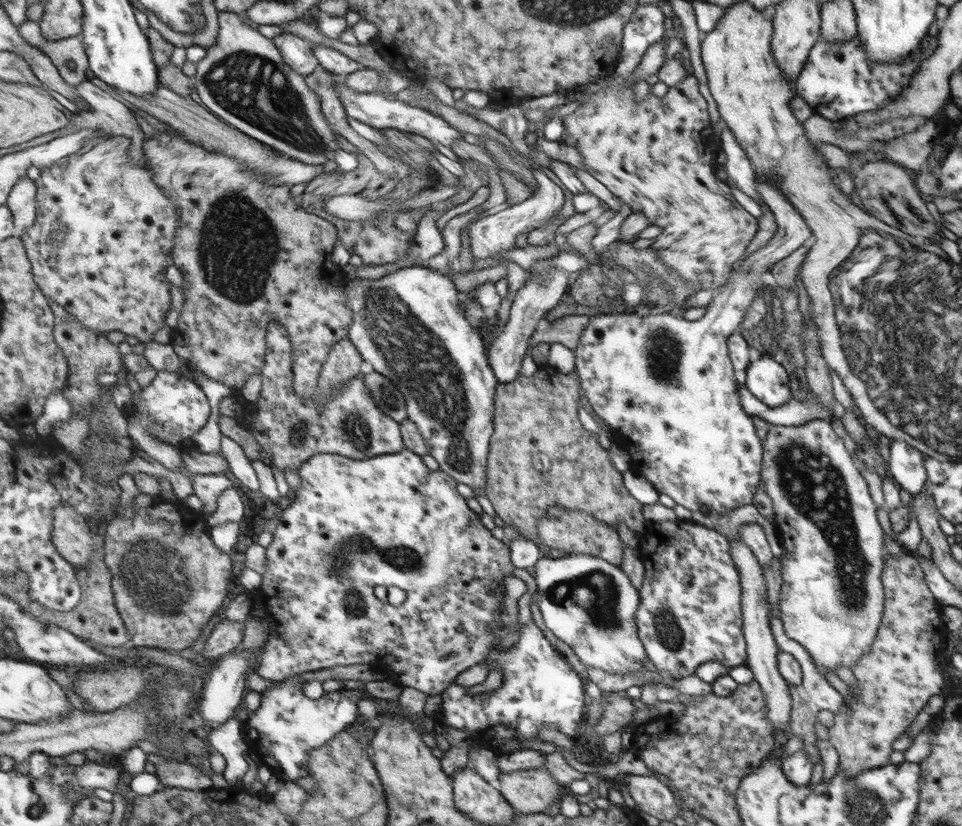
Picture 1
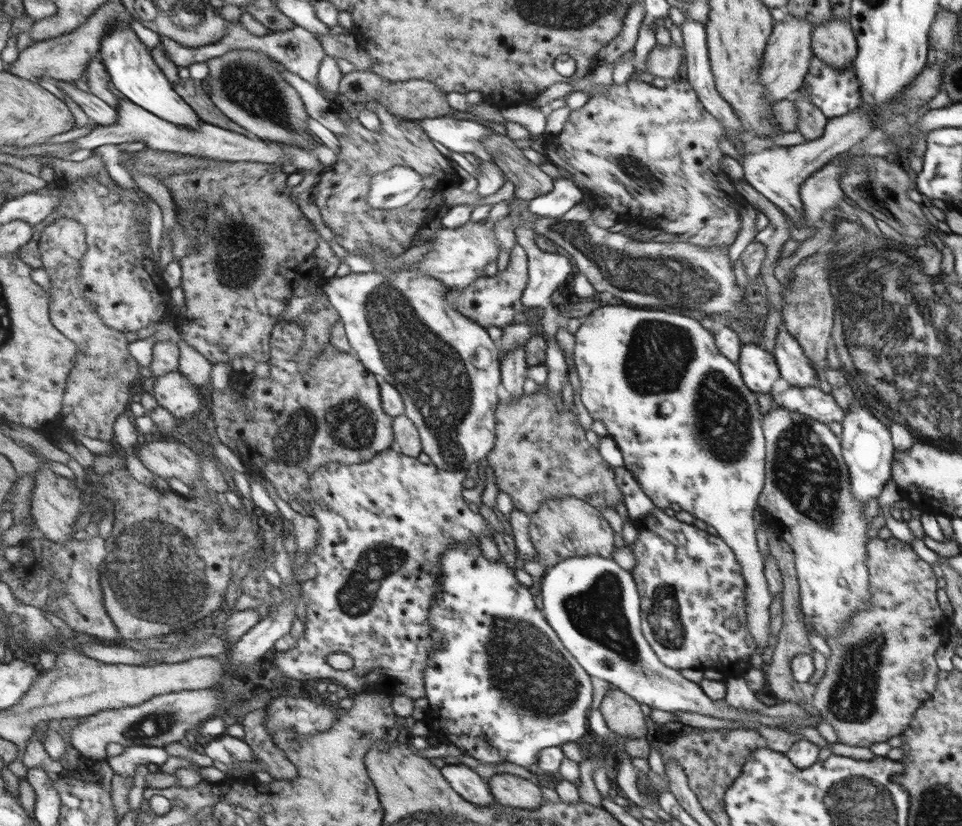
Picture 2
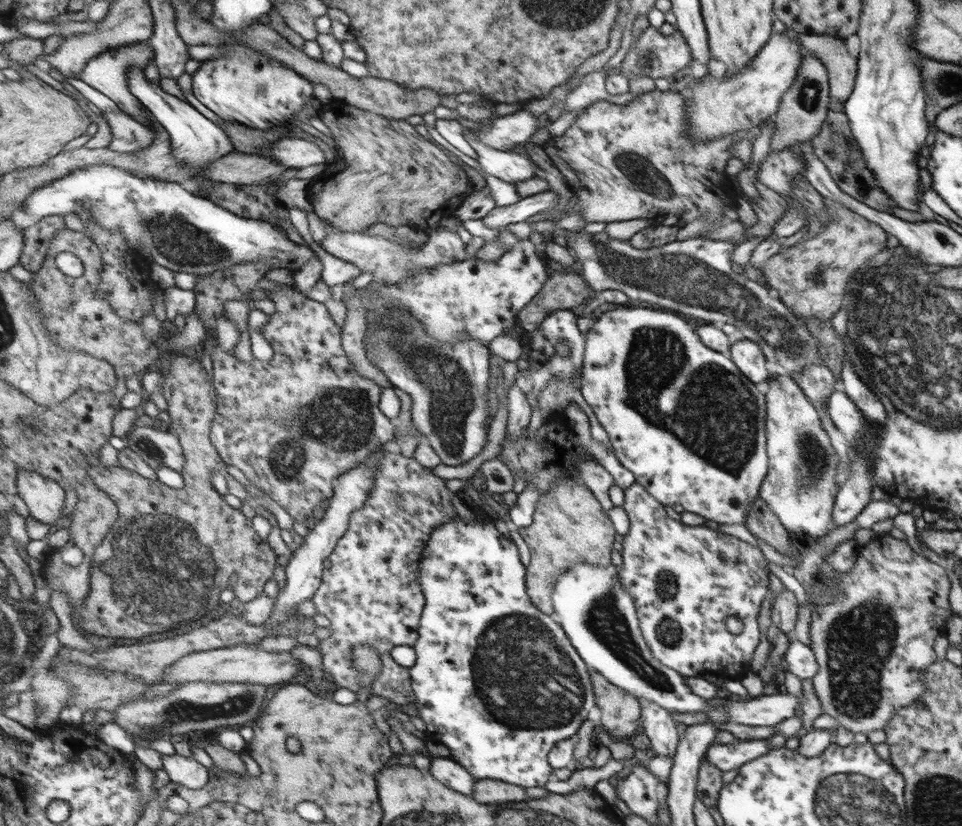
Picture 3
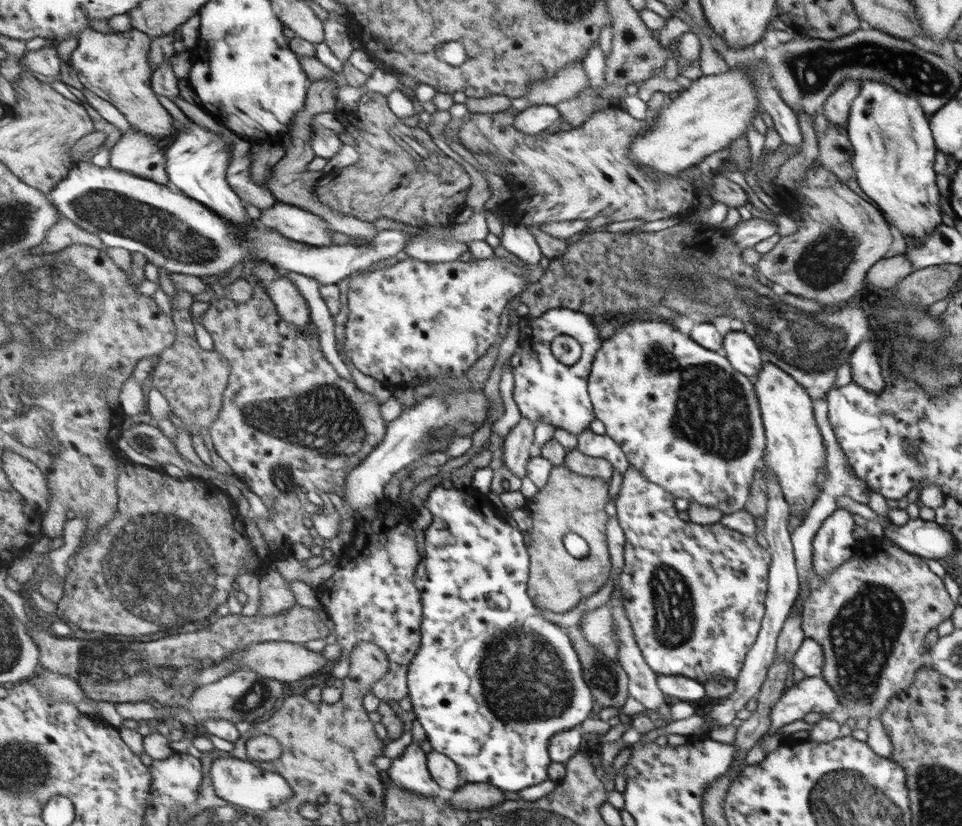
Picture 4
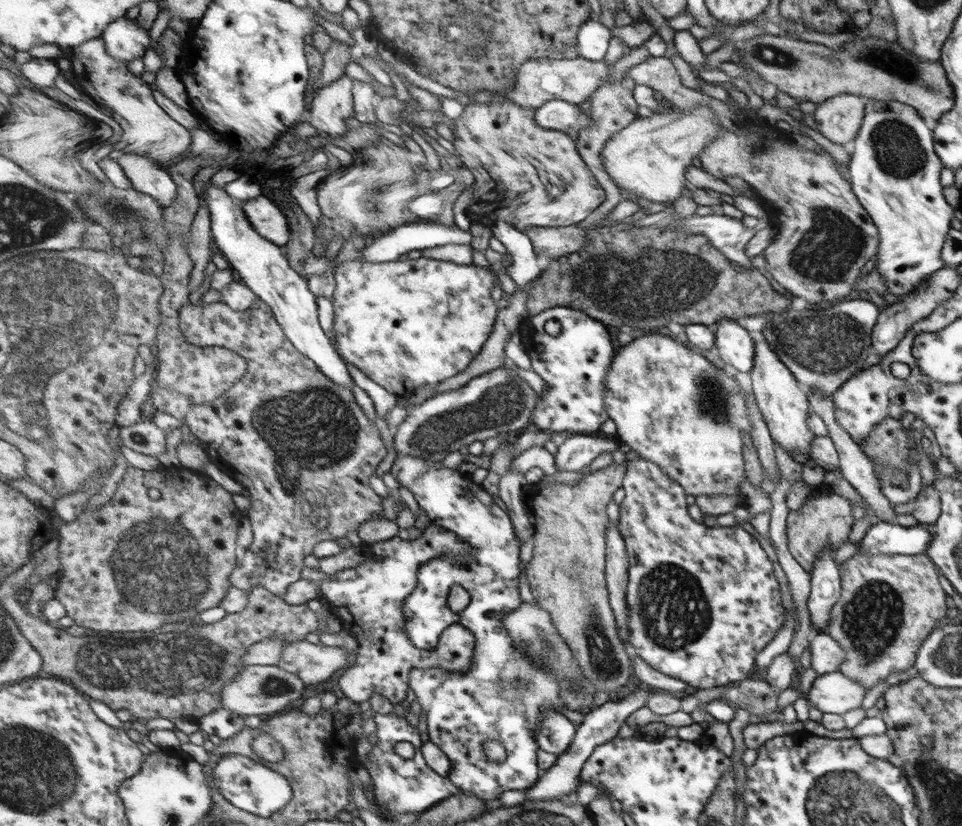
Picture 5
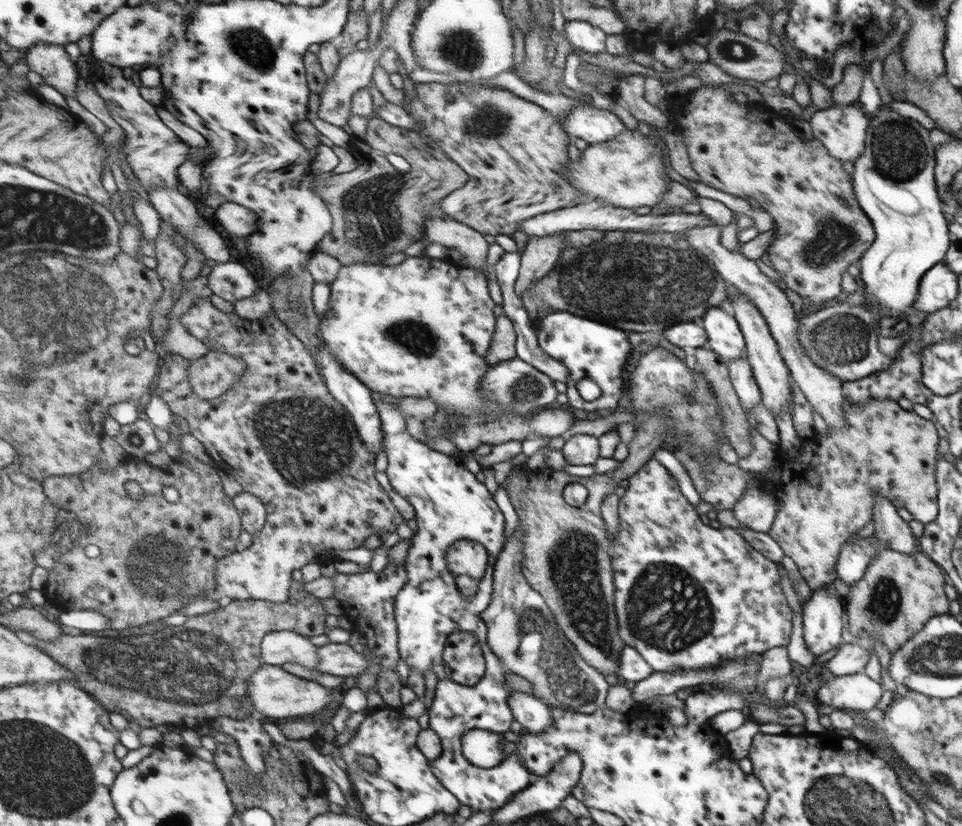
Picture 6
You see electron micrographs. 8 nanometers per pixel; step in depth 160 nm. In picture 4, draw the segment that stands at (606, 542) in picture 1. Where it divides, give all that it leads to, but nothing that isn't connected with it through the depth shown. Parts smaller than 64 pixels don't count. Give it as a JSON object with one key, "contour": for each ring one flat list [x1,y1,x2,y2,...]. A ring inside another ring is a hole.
{"contour":[[565,466,553,467,548,482,531,498,527,498,525,508,530,511,533,522,530,534,529,549,529,593,539,609,550,610,556,614,564,614,574,610,580,602,586,600,591,594,598,592,606,584,610,574,610,554,606,544,606,502,608,502,610,482,603,478,585,477,568,470],[568,532,575,532,586,540,589,554,580,559,570,555,562,543]]}

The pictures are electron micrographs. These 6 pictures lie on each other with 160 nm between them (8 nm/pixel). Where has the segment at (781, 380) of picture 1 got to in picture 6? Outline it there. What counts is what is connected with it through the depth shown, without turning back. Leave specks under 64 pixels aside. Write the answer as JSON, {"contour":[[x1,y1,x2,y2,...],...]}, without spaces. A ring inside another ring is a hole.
{"contour":[[710,307,700,318,707,334,706,346,712,349,718,358,727,363,738,357,746,357,747,346,744,346,741,328,734,320,734,316,726,314,724,308]]}

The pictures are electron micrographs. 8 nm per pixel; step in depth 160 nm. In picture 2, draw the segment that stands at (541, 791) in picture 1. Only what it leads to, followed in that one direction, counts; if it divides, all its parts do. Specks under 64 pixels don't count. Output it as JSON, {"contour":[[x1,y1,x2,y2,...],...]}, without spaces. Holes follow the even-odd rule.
{"contour":[[510,774,494,775,488,781,496,804,517,809,537,809,542,805,540,788,526,778]]}

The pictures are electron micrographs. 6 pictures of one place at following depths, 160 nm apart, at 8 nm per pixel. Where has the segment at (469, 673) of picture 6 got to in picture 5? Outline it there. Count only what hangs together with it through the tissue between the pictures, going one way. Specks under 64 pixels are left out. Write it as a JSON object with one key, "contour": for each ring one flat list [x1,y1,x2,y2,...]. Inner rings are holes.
{"contour":[[430,524,420,537,412,541,407,540,402,534,396,535,387,541,364,545,360,564,354,568,343,570,338,574,330,574,324,580,325,598,328,600,332,613,336,614,337,610,348,608,348,622,350,622,350,614,352,614,354,616,354,630,358,628,356,630,358,635,354,635,354,631,350,632,359,642,357,663,352,668,348,668,339,681,339,685,348,699,356,702,356,704,361,704,370,702,372,694,376,693,388,699,393,705,401,704,404,696,406,696,406,690,408,690,408,672,412,672,414,669,436,668,453,673,460,671,468,673,470,671,470,663,472,663,472,654,474,653,474,644,476,642,472,632,460,624,451,624,440,635,438,646,433,652,420,651,420,649,412,645,408,635,406,635,406,619,404,619,403,613,404,599,417,585,417,570,419,566,424,565,425,562,432,558,441,556,459,561,462,554,469,552,469,550,471,550,470,544,459,539,454,532,444,530,442,526]]}

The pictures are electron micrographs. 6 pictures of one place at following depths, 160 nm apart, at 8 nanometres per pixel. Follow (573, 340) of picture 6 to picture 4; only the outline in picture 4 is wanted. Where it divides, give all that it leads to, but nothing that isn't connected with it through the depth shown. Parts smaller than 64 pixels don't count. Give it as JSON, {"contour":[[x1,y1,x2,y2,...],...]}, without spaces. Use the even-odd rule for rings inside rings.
{"contour":[[553,308,538,318,522,319,519,323,520,364,514,367,513,398,518,408,532,423,544,421,554,427,578,435,596,419,587,389,594,357,602,346,596,324,587,314,569,308],[562,334,574,337,581,346,580,358,571,365,562,364,551,351,551,342]]}

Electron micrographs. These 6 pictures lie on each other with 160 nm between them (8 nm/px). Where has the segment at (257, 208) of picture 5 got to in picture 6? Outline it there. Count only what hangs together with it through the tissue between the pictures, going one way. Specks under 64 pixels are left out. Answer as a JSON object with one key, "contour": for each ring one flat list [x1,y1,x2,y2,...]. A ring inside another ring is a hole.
{"contour":[[224,202,218,210,212,211,212,214,217,227,230,237,249,237,259,229,260,220,262,220,258,213,254,213,254,211,250,211,250,209,234,202]]}

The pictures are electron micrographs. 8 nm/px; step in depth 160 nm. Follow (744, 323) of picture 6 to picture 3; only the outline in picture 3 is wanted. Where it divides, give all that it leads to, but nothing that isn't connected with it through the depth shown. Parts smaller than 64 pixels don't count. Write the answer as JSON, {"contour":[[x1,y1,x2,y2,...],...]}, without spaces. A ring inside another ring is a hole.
{"contour":[[774,375,768,386,770,478,766,478,761,495,790,534,814,542,835,528,833,510,840,492,836,481,839,460,822,428,822,420,798,383,790,375]]}

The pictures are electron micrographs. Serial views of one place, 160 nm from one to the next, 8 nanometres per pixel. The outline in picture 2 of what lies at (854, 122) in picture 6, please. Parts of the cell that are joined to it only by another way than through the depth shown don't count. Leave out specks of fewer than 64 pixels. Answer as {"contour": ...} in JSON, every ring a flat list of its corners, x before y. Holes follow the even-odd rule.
{"contour":[[833,18,814,27,813,54,833,68,851,68,857,55,857,40,849,20]]}

